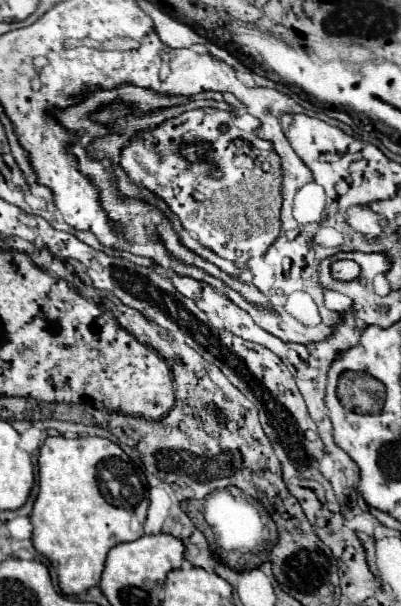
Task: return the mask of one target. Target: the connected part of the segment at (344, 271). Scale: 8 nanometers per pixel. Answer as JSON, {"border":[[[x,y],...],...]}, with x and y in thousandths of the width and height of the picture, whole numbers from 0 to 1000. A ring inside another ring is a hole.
{"border":[[[848,427],[828,437],[828,454],[838,460],[853,460],[853,464],[873,464],[873,460],[888,460],[898,454],[898,437],[878,427]]]}

